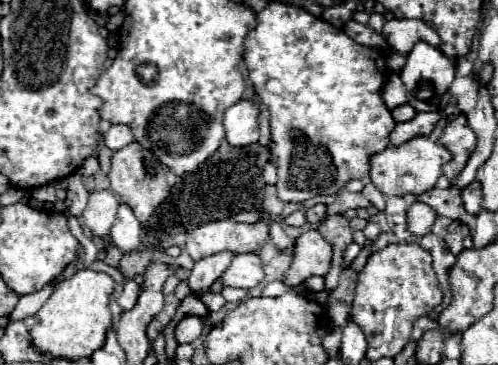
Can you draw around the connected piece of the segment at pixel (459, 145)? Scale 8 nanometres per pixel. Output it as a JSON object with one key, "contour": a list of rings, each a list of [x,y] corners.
{"contour":[[[458,115],[452,123],[448,123],[438,139],[440,145],[444,145],[452,153],[452,161],[442,167],[444,175],[448,179],[456,179],[462,167],[466,165],[468,157],[472,155],[472,149],[476,147],[476,135],[470,129],[466,115]]]}

